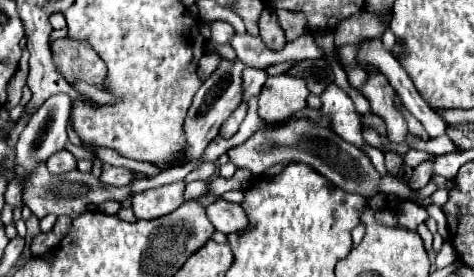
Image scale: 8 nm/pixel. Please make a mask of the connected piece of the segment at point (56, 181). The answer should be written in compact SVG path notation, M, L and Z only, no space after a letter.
M41 165L35 175L31 177L31 181L27 181L25 185L25 205L39 217L43 219L49 213L55 215L67 215L67 217L79 217L81 213L85 213L91 205L99 205L103 201L119 201L123 203L125 199L131 197L131 185L127 187L113 187L113 185L105 185L101 183L93 173L79 173L69 171L67 175L51 175L47 171L45 165Z

